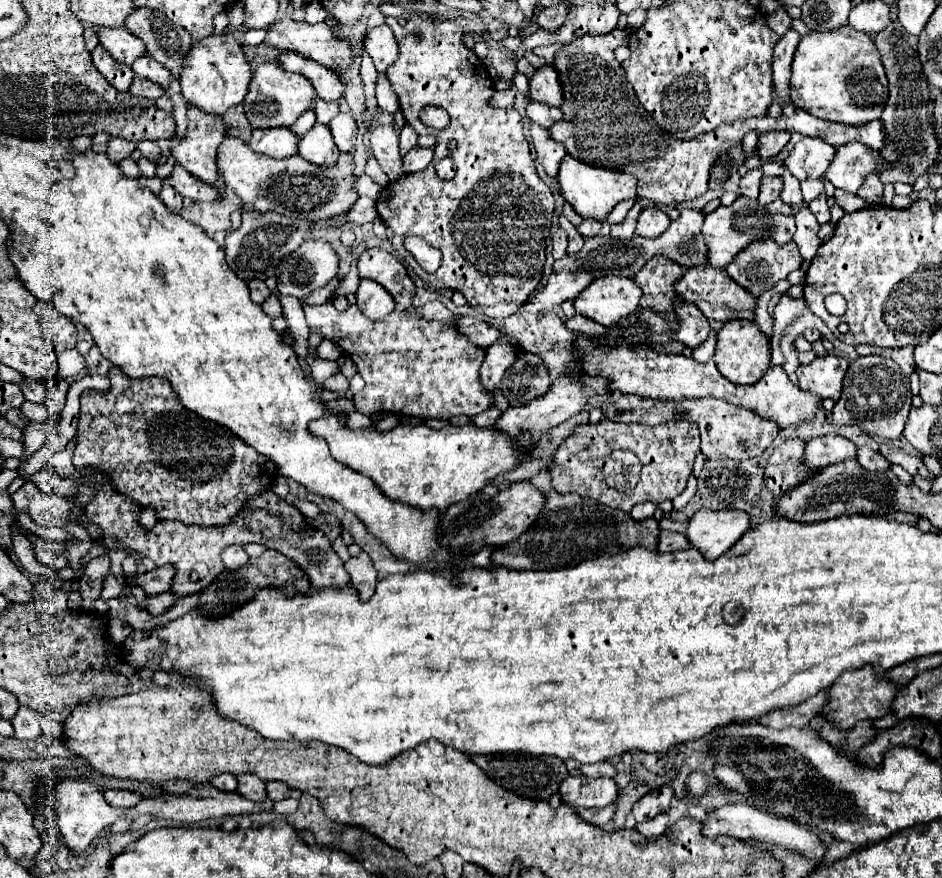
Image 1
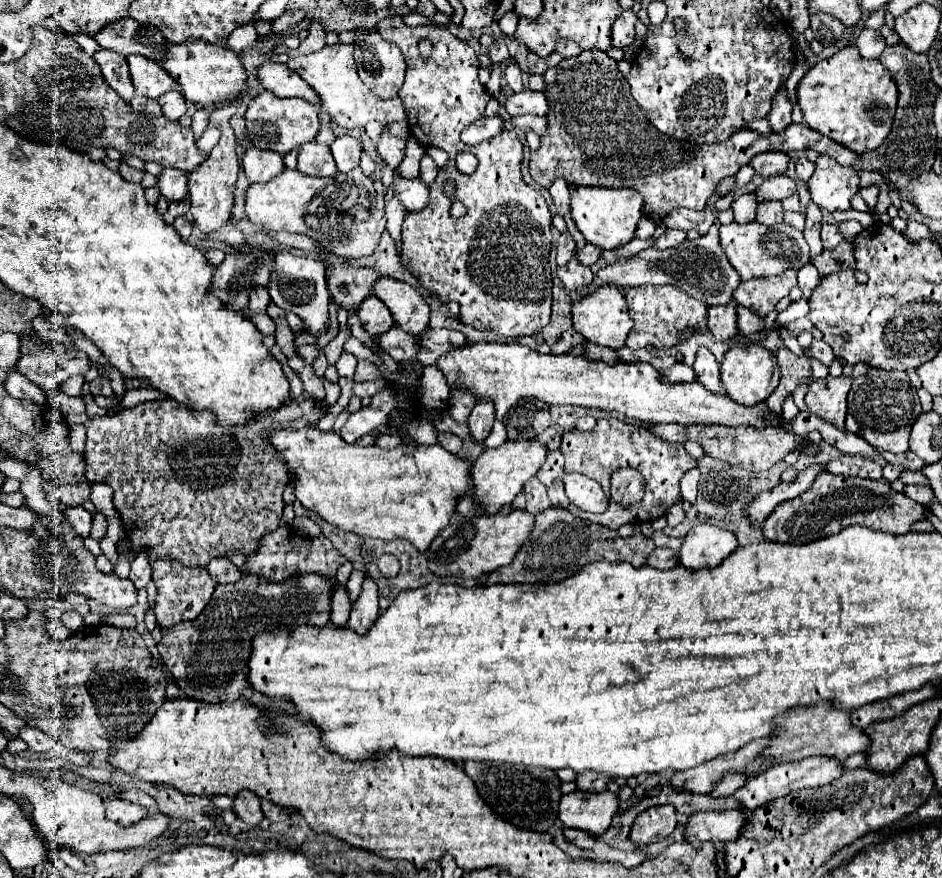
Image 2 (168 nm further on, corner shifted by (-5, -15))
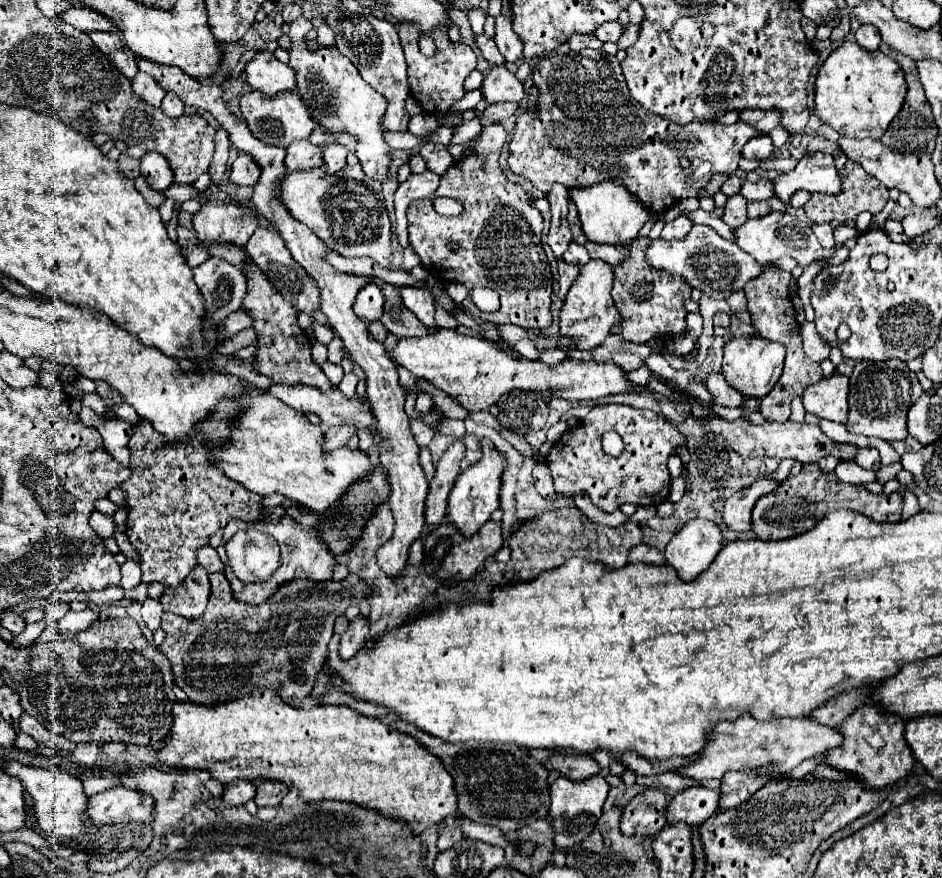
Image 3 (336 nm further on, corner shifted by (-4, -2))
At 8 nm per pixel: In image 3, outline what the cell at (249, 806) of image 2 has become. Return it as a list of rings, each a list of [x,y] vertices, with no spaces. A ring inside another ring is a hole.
[[[236,780],[230,782],[228,786],[224,786],[224,802],[228,802],[230,806],[242,806],[248,800],[252,800],[256,796],[256,788],[252,782],[244,782],[244,780]]]

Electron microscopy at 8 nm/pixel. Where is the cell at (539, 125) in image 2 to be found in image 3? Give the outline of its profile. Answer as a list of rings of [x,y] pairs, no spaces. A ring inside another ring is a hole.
[[[496,102],[496,104],[490,104],[484,112],[484,118],[488,122],[502,122],[504,118],[510,118],[512,114],[516,114],[520,110],[518,104],[514,102]]]

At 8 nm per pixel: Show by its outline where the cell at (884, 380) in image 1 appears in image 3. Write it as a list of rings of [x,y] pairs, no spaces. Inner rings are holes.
[[[900,360],[888,362],[856,362],[850,376],[850,394],[848,394],[848,430],[852,434],[874,436],[886,442],[906,440],[906,414],[908,408],[922,396],[922,386],[916,374]]]

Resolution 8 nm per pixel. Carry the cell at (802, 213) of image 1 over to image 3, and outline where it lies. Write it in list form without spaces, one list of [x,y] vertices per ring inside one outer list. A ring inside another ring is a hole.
[[[848,160],[846,170],[840,172],[840,178],[842,178],[842,192],[838,196],[826,196],[826,194],[810,196],[810,200],[804,206],[810,220],[814,220],[814,222],[832,222],[832,220],[846,222],[846,220],[854,220],[864,210],[868,210],[872,214],[882,212],[882,208],[888,202],[888,188],[884,188],[882,182],[876,182],[876,178],[872,178],[858,162]]]

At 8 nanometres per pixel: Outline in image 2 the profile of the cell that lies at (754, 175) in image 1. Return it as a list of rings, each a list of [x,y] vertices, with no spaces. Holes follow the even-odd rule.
[[[745,193],[745,195],[739,195],[733,201],[731,209],[733,209],[733,215],[735,215],[737,223],[751,223],[751,221],[755,221],[757,201],[753,199],[753,193]]]

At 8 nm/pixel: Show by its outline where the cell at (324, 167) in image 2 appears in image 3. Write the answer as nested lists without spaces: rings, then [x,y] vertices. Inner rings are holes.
[[[296,140],[288,146],[286,154],[286,168],[288,170],[306,170],[306,168],[316,168],[322,166],[322,148],[312,144],[310,140]]]

